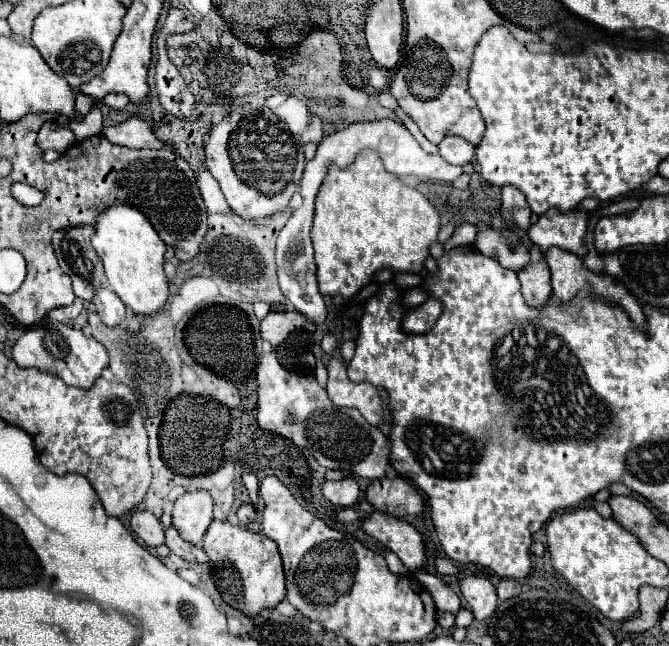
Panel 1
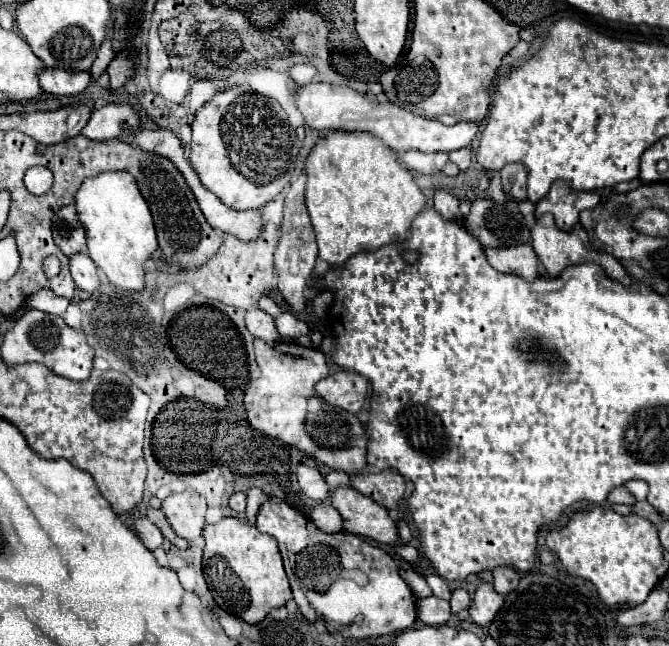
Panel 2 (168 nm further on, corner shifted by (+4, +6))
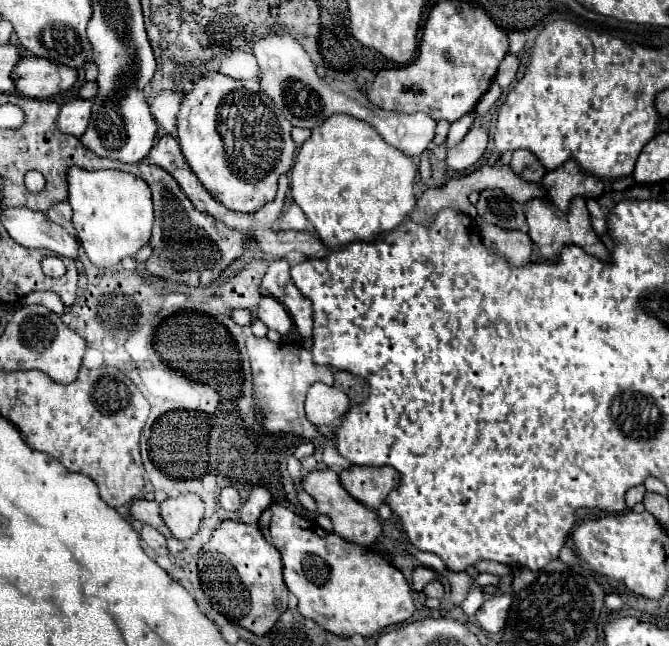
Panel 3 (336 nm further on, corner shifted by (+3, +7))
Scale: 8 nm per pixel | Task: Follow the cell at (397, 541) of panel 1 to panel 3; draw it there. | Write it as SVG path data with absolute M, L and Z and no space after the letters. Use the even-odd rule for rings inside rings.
M330 468L326 470L318 470L318 472L310 472L306 478L304 478L304 490L316 500L318 504L318 512L322 514L328 514L332 518L332 524L334 524L334 532L344 538L344 540L352 540L354 544L362 544L362 546L370 546L378 540L378 536L382 534L382 524L380 524L380 518L374 510L366 508L364 504L358 504L356 498L352 498L346 488L342 486L338 474Z

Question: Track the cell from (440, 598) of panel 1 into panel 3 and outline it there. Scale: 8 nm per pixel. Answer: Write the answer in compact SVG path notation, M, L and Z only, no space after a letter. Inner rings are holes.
M432 580L432 582L428 582L428 584L426 584L424 594L426 594L426 596L430 596L430 598L444 598L446 588L444 588L444 584L442 584L440 580Z

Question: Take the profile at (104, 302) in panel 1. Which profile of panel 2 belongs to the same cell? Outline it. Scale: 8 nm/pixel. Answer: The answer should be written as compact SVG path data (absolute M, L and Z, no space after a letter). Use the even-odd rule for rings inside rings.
M75 253L75 257L71 257L71 261L69 261L69 267L71 267L73 281L79 289L93 293L99 287L101 275L99 275L99 271L97 271L97 267L89 255Z

